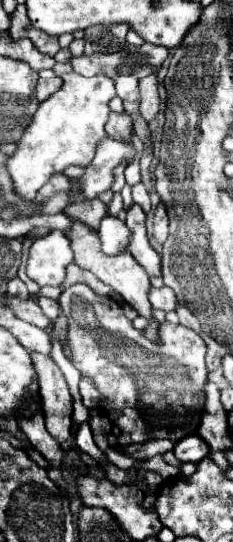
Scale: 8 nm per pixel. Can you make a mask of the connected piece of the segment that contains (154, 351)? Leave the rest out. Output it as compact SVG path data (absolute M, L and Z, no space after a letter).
M75 284L63 290L61 308L69 318L69 348L71 362L89 378L99 396L101 408L109 420L121 430L117 442L121 446L147 442L153 438L169 438L173 442L195 434L203 412L203 384L207 380L203 338L181 326L163 322L161 344L143 336L131 326L121 306L109 296L99 296L85 284Z

